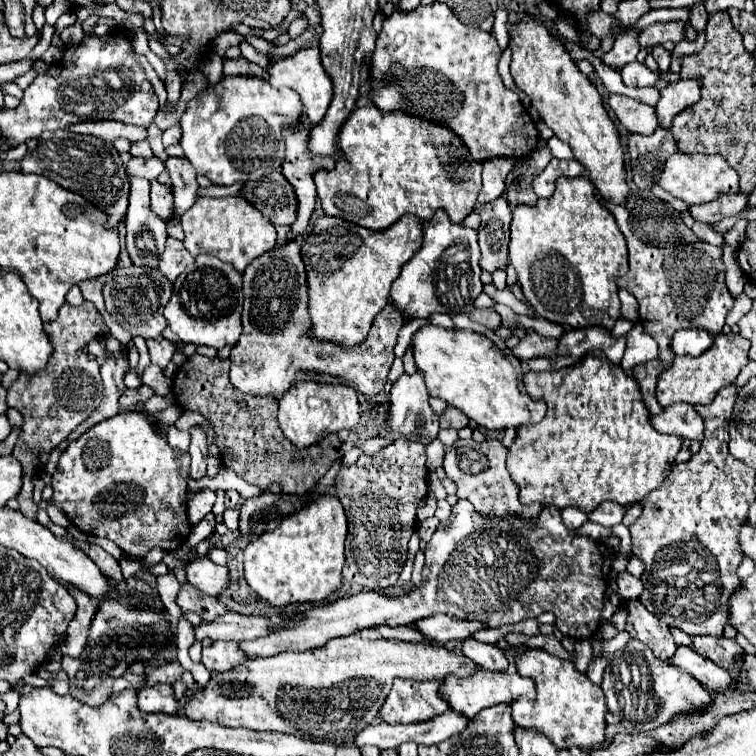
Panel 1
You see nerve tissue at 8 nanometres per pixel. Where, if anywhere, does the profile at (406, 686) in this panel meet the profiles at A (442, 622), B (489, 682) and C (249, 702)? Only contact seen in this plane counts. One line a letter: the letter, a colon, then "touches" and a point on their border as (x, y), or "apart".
A: apart
B: touches (443, 695)
C: touches (403, 678)

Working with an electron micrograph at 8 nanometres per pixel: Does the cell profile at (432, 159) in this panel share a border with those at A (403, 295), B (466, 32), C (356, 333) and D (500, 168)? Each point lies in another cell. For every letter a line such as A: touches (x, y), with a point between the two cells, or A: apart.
A: touches (448, 215)
B: touches (433, 122)
C: touches (376, 229)
D: touches (481, 183)

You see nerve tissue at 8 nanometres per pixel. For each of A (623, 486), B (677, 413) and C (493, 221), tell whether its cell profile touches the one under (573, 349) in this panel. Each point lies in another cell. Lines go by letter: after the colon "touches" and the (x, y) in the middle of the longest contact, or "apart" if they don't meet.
A: touches (591, 352)
B: apart
C: apart

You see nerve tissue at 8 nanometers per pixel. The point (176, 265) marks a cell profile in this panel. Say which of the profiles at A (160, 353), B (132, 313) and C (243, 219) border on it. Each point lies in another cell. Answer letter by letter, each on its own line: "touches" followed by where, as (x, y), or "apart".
A: apart
B: touches (164, 276)
C: touches (187, 249)

